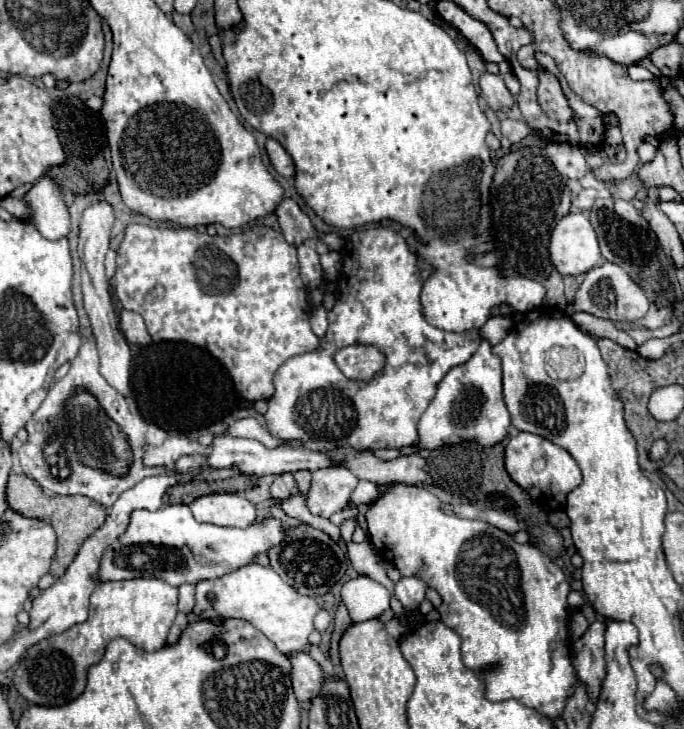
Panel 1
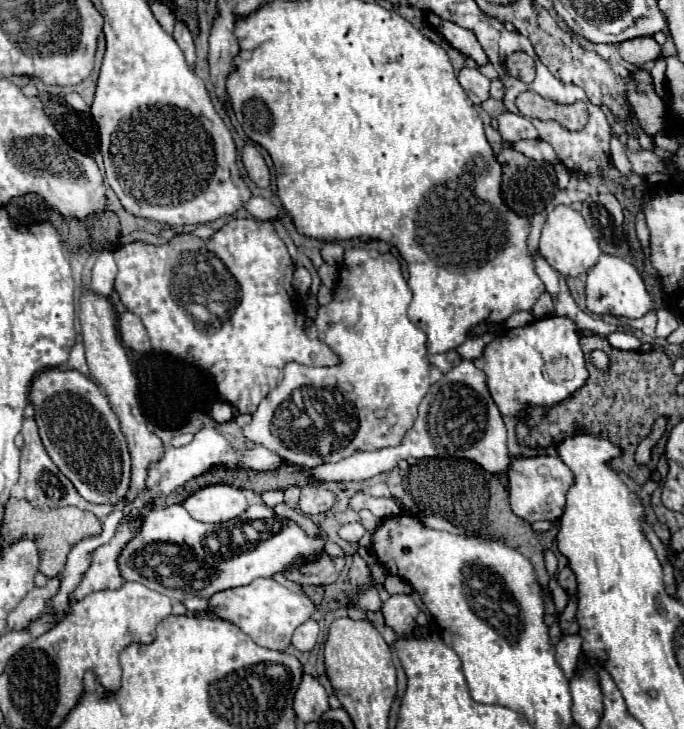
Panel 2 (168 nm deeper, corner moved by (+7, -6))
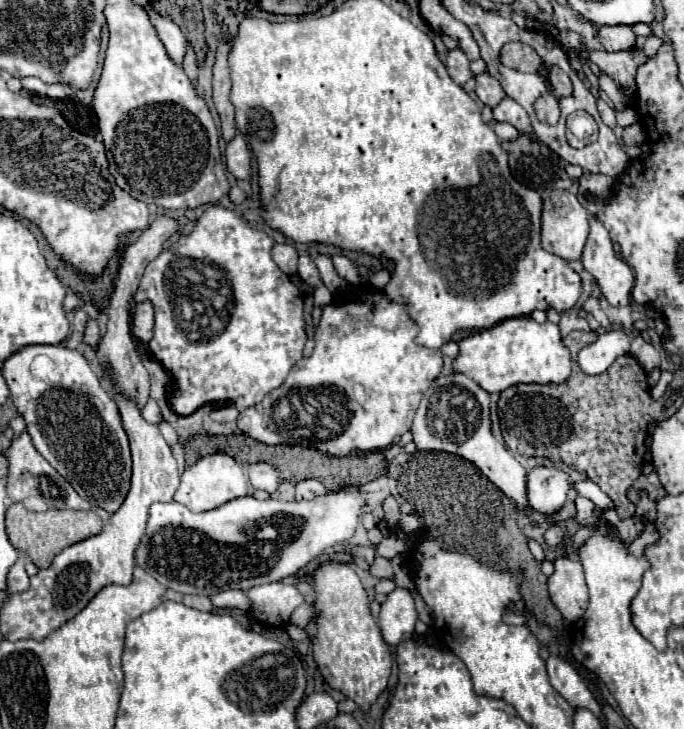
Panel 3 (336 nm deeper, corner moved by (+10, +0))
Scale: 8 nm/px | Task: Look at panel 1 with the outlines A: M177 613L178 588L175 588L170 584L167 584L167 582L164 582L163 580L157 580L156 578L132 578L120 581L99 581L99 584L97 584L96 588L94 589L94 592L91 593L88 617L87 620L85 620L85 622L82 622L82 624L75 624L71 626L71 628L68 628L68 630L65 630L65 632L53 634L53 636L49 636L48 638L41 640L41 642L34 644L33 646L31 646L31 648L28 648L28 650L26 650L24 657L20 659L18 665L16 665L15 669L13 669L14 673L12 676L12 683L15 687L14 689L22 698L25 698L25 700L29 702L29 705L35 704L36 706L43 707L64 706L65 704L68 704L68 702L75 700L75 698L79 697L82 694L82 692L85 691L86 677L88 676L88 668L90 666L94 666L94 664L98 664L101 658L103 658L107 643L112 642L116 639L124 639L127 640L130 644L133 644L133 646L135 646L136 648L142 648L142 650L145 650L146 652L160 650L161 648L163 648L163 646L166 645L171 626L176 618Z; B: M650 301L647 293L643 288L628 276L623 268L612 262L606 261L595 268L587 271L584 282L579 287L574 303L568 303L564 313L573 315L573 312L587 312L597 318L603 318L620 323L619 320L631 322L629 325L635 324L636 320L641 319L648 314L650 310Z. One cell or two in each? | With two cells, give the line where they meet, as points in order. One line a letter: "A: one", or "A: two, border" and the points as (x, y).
A: one
B: one

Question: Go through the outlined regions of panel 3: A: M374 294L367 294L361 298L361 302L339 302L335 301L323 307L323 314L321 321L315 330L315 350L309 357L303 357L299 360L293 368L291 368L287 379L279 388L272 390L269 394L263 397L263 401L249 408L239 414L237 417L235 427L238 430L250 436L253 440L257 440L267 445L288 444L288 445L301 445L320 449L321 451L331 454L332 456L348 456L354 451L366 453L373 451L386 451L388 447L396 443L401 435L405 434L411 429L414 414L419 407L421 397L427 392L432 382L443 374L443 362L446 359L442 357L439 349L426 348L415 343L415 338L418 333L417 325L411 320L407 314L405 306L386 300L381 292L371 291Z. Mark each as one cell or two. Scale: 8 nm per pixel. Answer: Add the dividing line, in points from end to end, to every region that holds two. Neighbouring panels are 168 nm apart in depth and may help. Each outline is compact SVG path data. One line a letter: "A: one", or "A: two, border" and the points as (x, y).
A: one

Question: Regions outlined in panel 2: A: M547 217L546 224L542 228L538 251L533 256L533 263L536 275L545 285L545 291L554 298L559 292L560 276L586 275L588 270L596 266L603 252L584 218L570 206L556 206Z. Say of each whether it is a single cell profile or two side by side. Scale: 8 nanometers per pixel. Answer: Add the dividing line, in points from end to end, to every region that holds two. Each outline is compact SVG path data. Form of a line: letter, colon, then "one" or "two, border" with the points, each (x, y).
A: two, border (538, 251), (547, 263), (560, 275)

